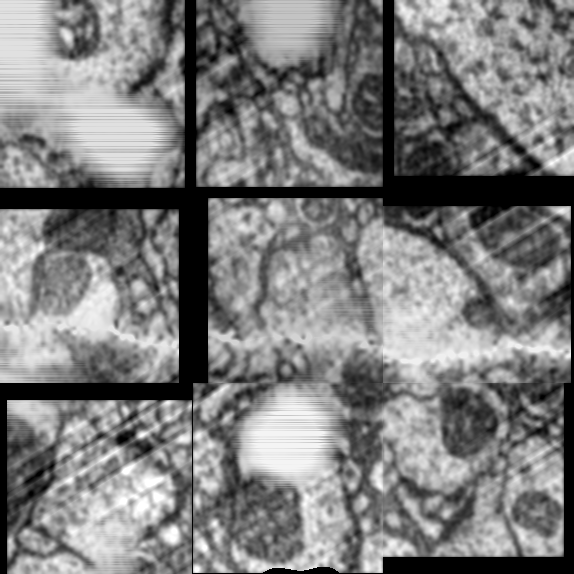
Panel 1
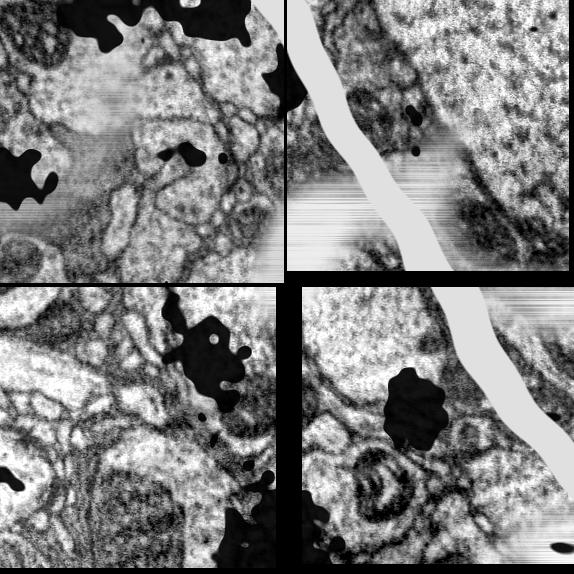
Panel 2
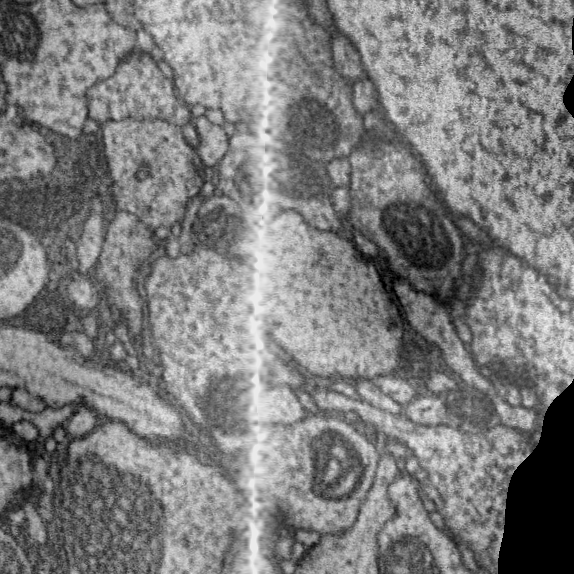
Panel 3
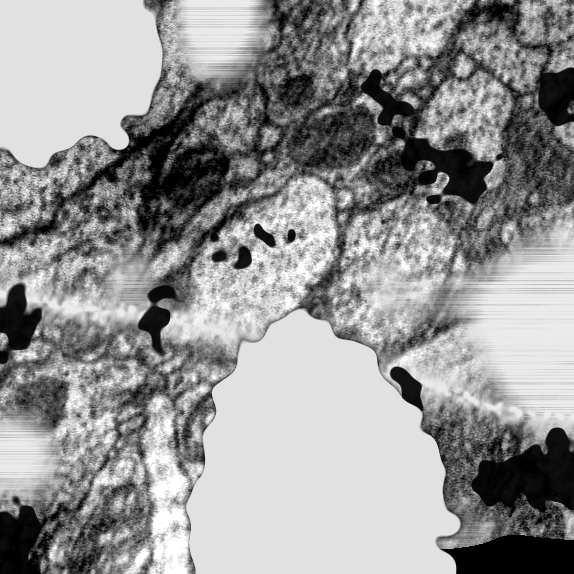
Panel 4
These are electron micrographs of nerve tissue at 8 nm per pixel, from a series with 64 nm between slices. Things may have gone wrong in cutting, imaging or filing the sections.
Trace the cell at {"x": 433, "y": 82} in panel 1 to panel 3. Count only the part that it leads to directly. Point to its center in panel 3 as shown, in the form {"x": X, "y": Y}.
{"x": 365, "y": 95}

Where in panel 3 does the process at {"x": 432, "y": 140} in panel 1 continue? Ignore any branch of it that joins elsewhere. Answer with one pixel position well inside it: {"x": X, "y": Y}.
{"x": 341, "y": 197}

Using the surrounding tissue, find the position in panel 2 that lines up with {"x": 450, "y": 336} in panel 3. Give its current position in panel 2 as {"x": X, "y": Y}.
{"x": 528, "y": 336}

